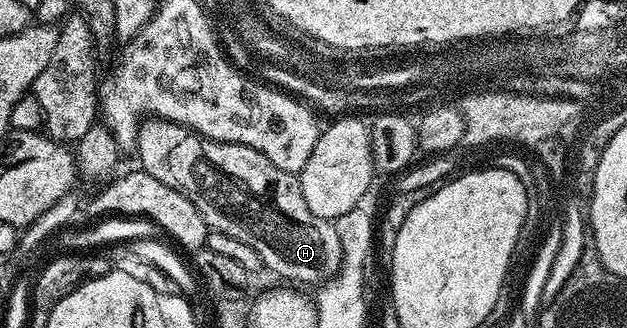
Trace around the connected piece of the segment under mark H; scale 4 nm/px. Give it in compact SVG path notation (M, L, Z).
M147 119L137 131L137 150L139 149L139 161L142 172L153 179L158 179L160 183L165 183L165 187L173 187L173 191L177 191L181 195L185 195L185 199L189 203L193 203L195 210L203 217L204 222L214 232L224 233L225 235L233 235L233 239L241 239L241 243L249 243L249 247L253 247L253 251L257 251L257 255L261 255L264 266L269 270L272 269L279 277L288 277L288 282L299 283L295 281L304 281L307 285L322 286L331 278L338 276L339 269L343 266L343 251L341 249L341 239L337 235L334 224L320 217L315 217L313 211L309 211L309 203L305 203L305 195L301 191L301 183L298 176L294 173L287 173L281 167L277 167L273 163L269 163L269 159L265 155L261 155L261 151L257 151L248 145L238 145L237 143L229 143L228 141L215 141L211 137L203 137L194 129L187 128L186 125L176 125L173 121L161 121L158 119Z

